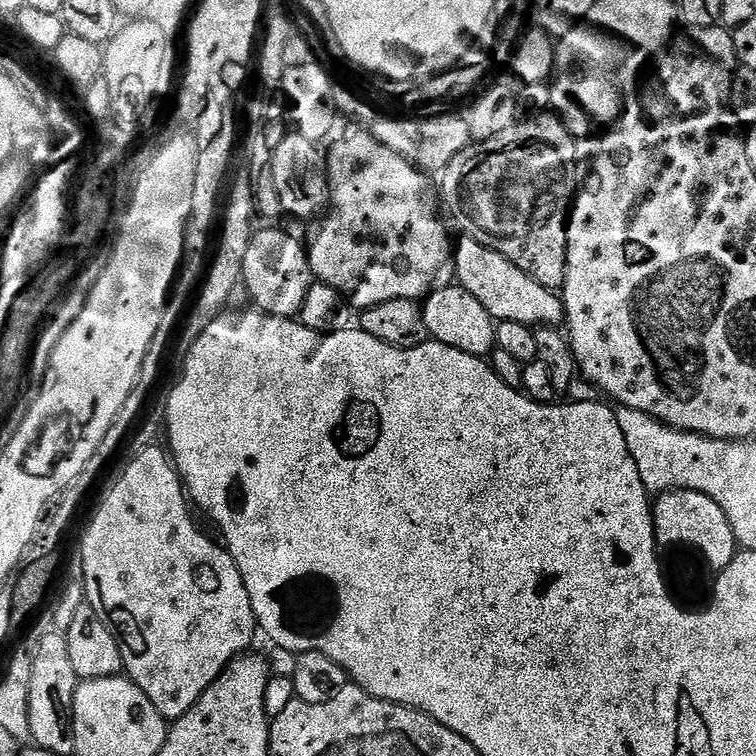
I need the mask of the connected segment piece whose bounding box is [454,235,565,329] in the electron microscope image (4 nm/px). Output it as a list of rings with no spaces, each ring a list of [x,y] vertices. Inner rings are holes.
[[[461,235],[459,239],[460,241],[457,239],[454,244],[455,283],[466,289],[474,298],[478,298],[478,302],[482,302],[482,306],[486,306],[486,310],[492,315],[493,321],[522,322],[531,329],[535,329],[537,326],[560,326],[565,323],[563,299],[553,289],[534,282],[534,278],[530,278],[530,274],[518,270],[518,266],[514,266],[510,262],[510,258],[502,258],[502,254],[474,242],[474,238]]]

